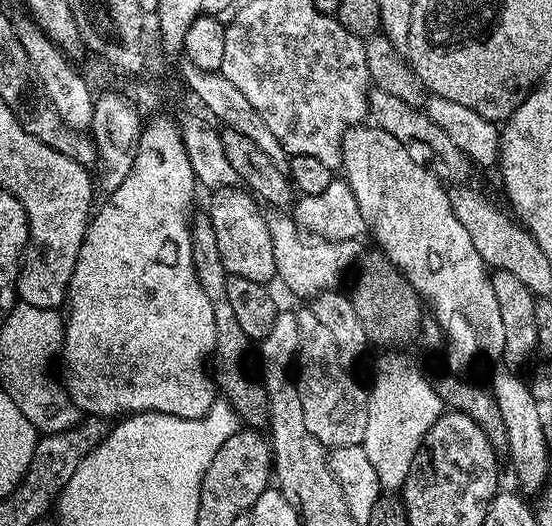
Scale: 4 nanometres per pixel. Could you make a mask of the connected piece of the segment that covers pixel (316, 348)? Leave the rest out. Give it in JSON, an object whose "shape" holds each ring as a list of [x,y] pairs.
{"shape":[[[310,306],[297,307],[295,315],[299,328],[299,351],[291,376],[306,430],[326,449],[364,444],[369,410],[366,386],[363,387],[357,382],[350,375],[352,372],[339,362],[335,338],[324,324],[317,320]]]}

